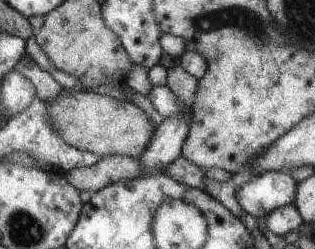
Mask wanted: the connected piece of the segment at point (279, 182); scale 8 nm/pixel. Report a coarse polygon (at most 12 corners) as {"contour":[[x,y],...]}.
{"contour":[[264,172],[241,185],[240,207],[259,220],[292,204],[290,172]]}

